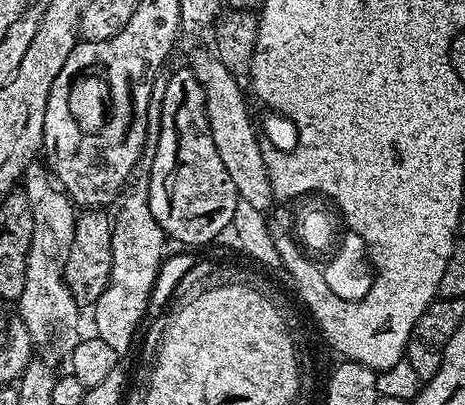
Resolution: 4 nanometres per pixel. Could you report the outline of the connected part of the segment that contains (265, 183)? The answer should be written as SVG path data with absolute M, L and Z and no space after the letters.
M208 52L196 53L190 62L190 69L203 86L207 122L210 124L214 148L217 149L218 156L221 157L222 164L234 183L237 197L249 201L259 211L269 211L269 207L276 200L269 184L270 170L269 167L266 168L266 160L260 146L261 139L258 137L255 121L254 124L252 122L244 94L240 90L241 83L226 70L226 66L216 55Z

